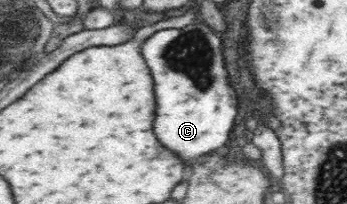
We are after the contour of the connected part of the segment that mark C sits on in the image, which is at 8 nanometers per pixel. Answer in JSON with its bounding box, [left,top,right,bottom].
[140,21,237,166]

